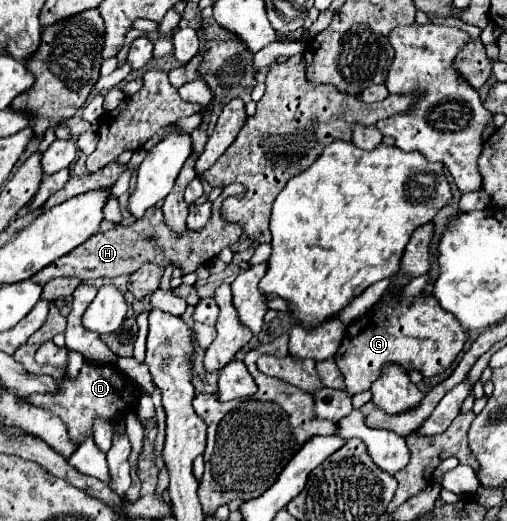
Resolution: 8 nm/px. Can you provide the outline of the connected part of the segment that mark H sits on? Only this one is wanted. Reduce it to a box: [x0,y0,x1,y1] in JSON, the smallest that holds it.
[33,183,245,283]

